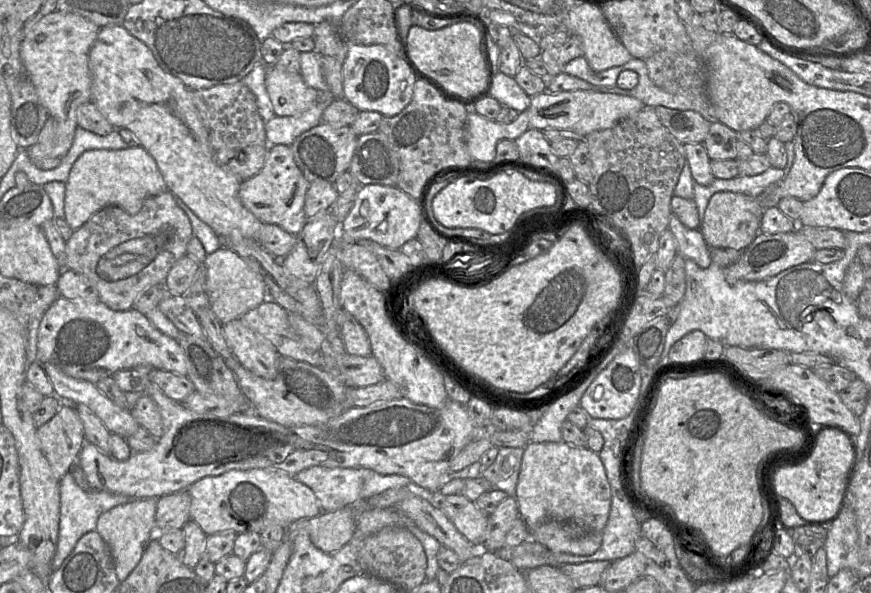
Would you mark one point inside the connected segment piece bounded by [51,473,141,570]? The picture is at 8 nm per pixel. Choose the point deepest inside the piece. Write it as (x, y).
(79, 510)

